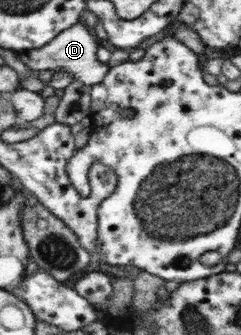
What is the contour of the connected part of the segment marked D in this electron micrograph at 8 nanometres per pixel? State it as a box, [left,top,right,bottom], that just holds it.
[17,22,111,86]

